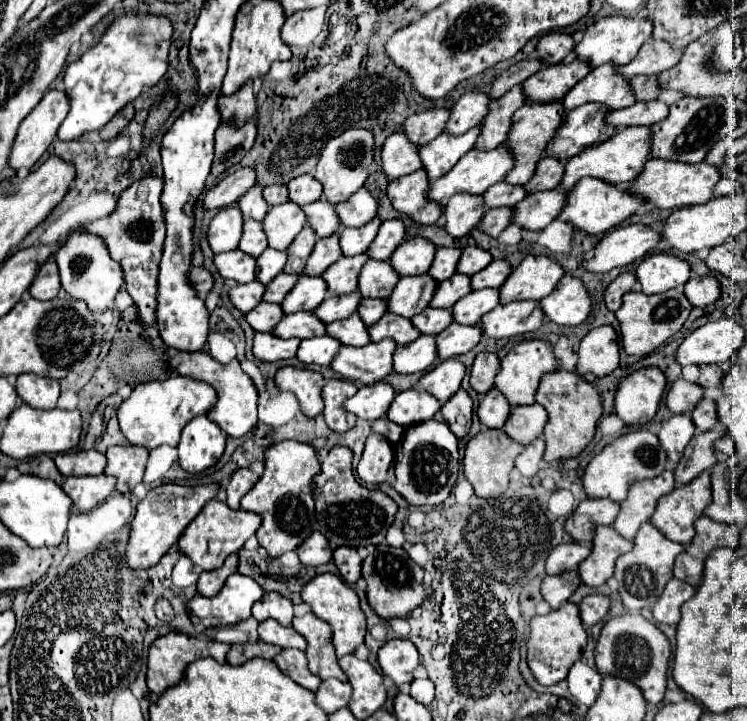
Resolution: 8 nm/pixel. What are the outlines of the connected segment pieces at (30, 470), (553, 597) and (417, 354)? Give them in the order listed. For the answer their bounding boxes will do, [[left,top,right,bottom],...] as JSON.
[[18,456,64,484],[540,570,580,610],[394,336,438,374]]

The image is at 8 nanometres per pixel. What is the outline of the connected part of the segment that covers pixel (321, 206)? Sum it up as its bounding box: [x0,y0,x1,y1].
[304,198,340,238]

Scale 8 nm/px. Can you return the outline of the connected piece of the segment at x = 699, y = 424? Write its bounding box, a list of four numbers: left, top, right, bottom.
[692,398,718,430]

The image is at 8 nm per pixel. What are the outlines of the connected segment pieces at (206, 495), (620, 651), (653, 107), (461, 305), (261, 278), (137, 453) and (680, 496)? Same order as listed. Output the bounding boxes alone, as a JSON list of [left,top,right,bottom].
[[126,484,218,568],[594,612,672,704],[608,100,670,128],[452,288,500,324],[256,248,288,284],[106,446,148,494],[650,472,710,544]]

